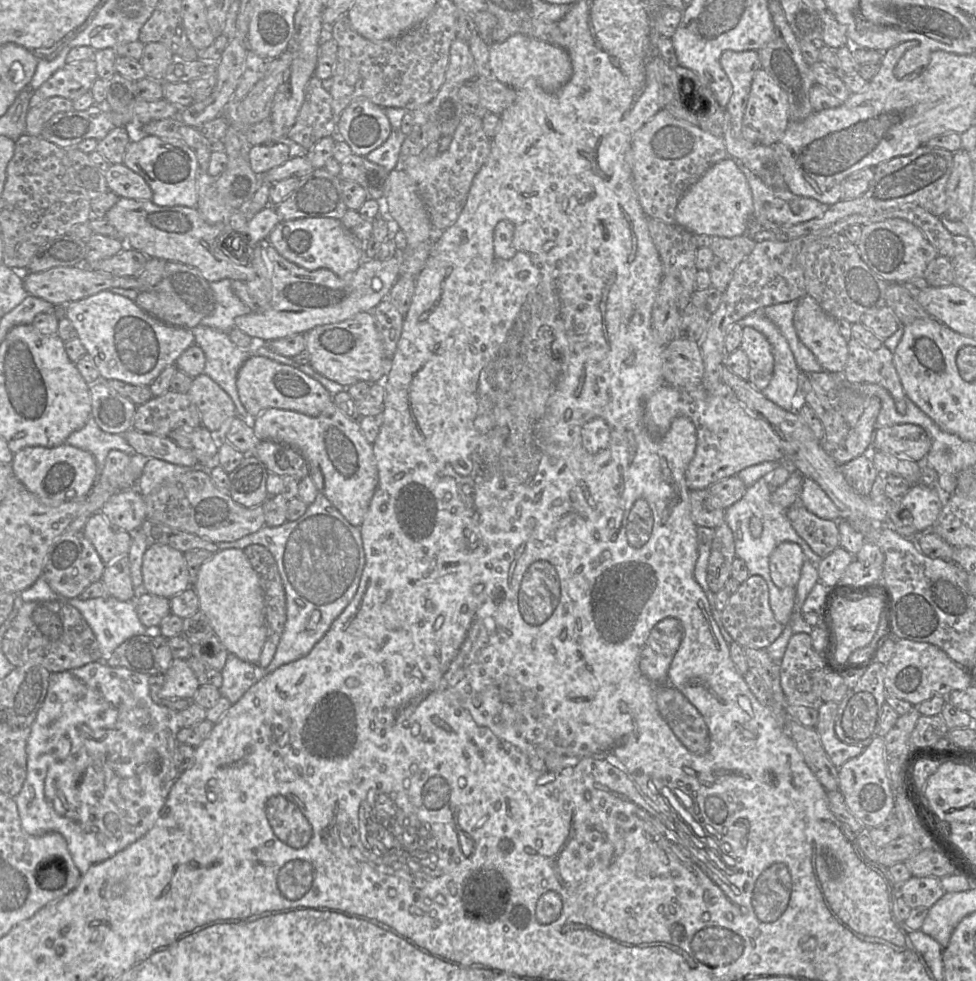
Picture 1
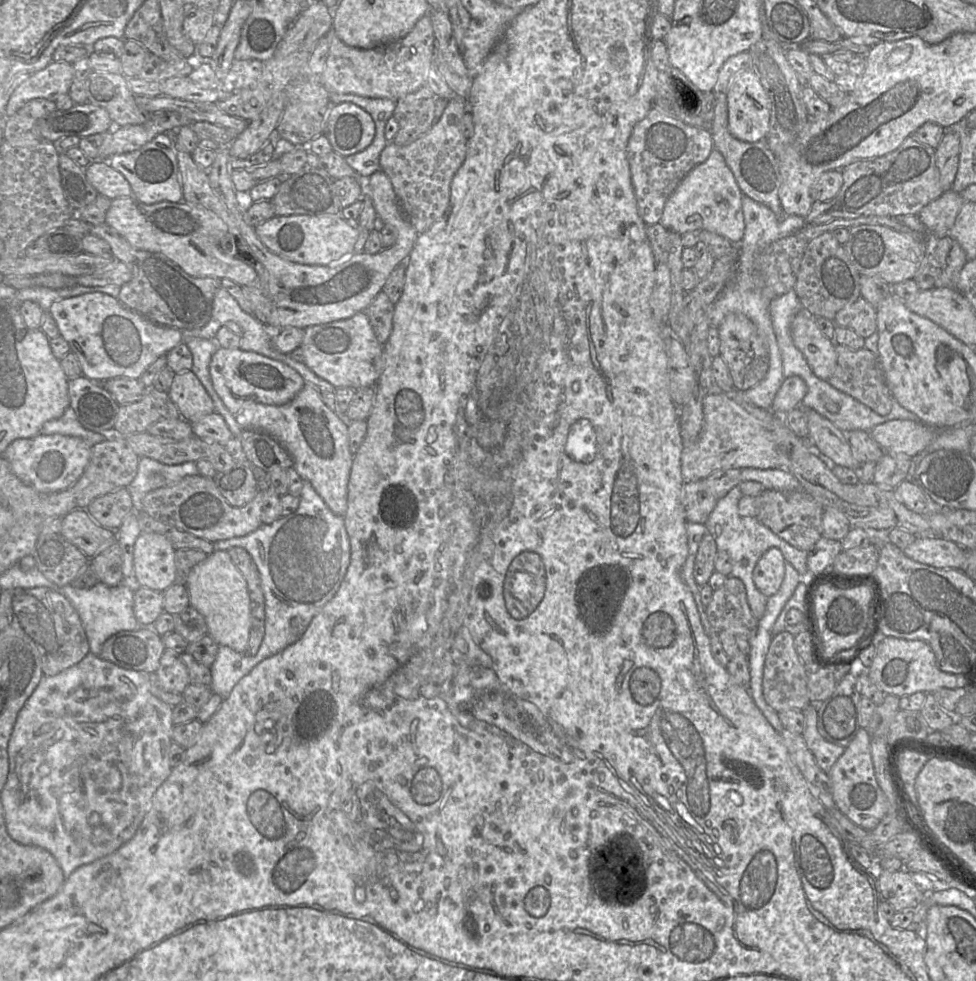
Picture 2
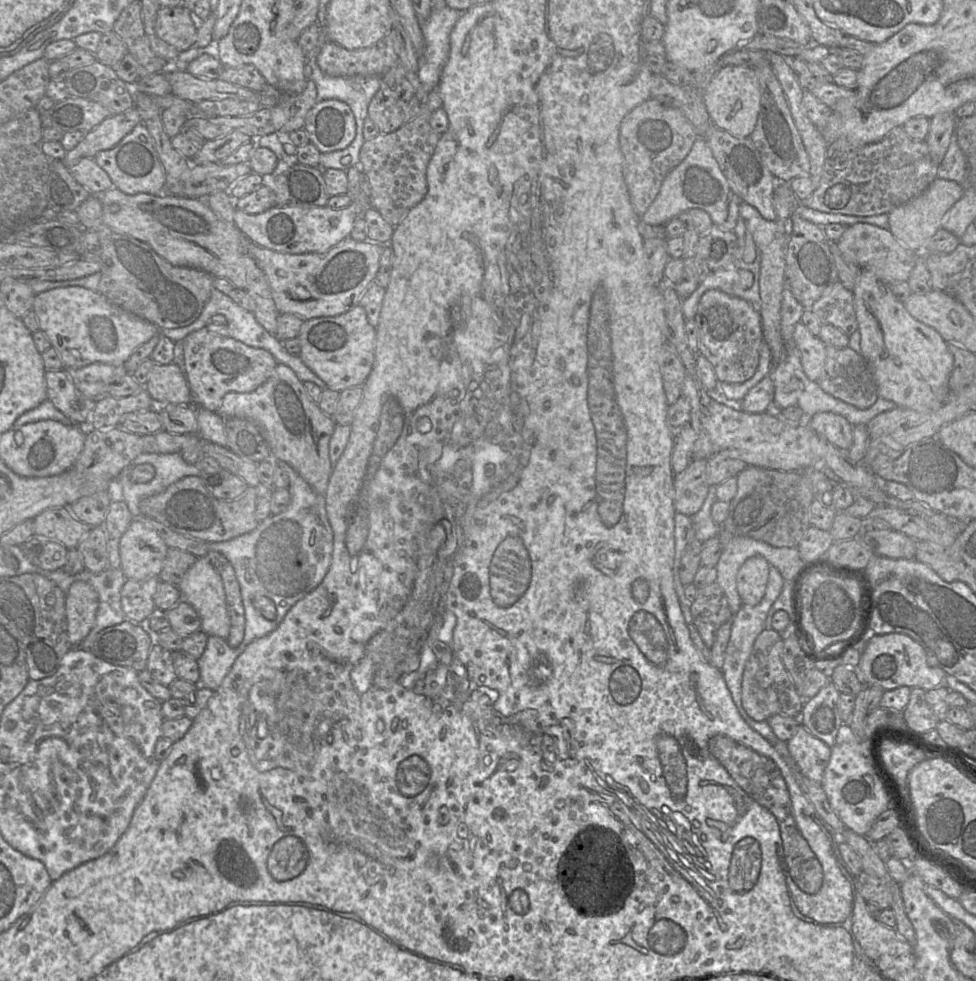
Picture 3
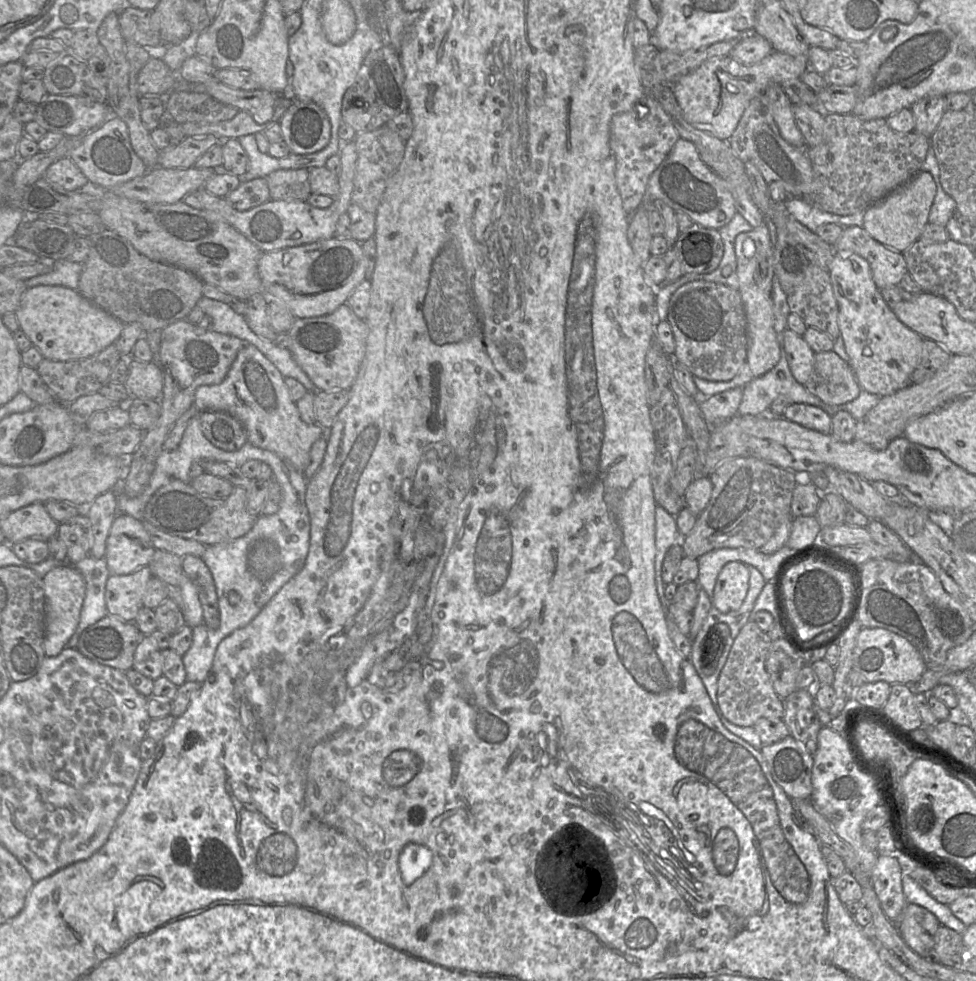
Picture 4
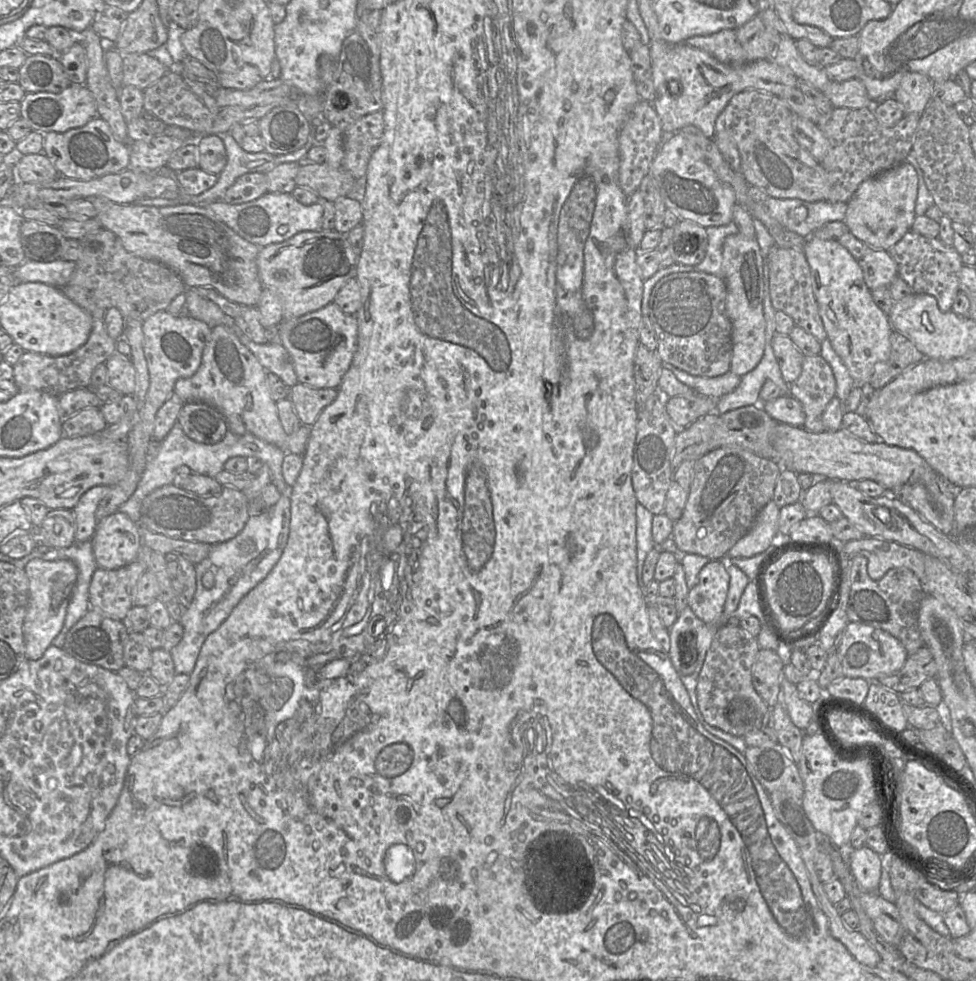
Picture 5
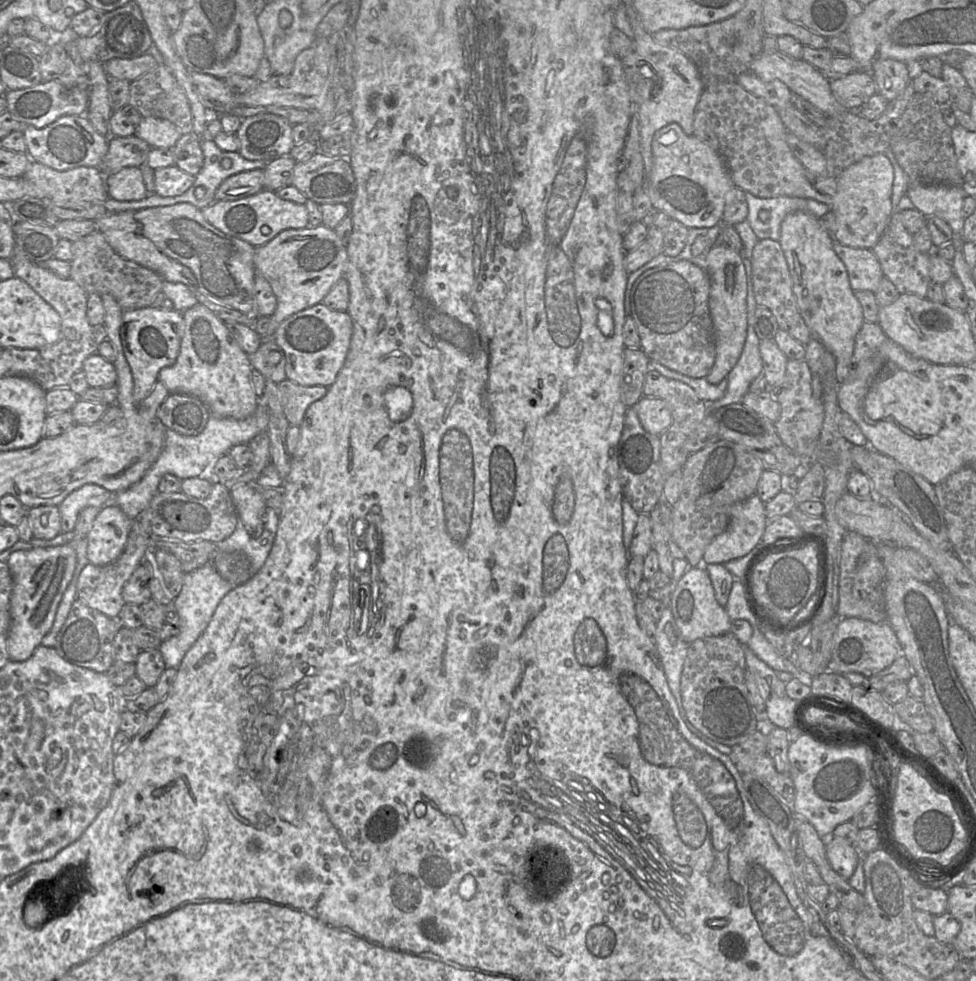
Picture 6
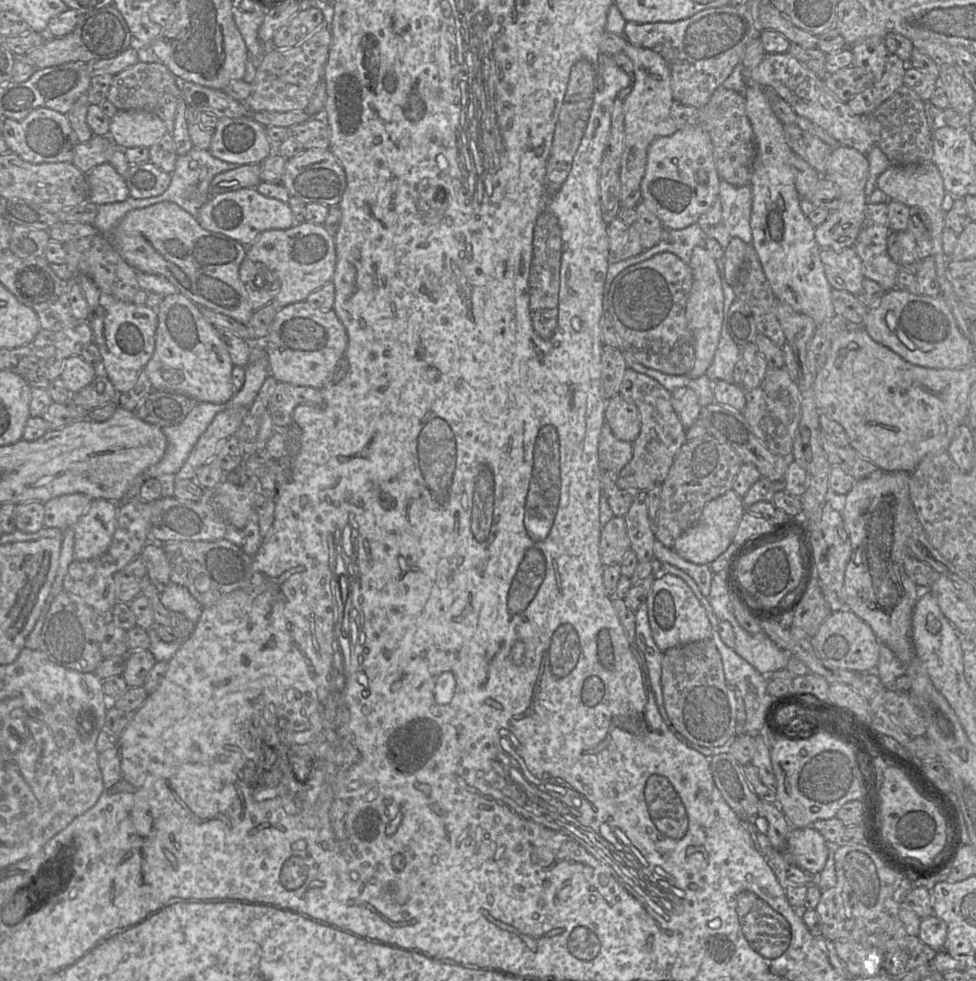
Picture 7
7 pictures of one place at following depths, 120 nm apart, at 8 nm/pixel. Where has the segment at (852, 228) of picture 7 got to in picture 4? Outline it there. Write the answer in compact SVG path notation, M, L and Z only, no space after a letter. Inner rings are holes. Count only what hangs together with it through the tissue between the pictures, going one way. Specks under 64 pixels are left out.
M918 172L880 202L867 208L863 212L862 227L886 247L899 252L905 251L921 238L924 227L929 223L928 217L937 189L938 184L930 172Z

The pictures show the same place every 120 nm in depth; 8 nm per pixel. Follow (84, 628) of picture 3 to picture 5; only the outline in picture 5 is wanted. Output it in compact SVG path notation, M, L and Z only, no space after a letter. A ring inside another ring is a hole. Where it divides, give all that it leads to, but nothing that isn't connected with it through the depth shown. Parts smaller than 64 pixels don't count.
M33 558L26 564L24 571L29 580L29 606L23 624L25 655L28 660L37 660L52 645L64 625L78 570L69 560Z

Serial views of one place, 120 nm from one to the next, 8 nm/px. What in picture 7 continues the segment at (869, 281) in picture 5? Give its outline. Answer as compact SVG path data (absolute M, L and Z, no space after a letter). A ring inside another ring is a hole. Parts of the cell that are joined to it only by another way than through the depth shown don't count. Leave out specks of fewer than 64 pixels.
M853 247L841 250L821 250L820 258L826 278L833 289L858 295L863 288L862 260Z

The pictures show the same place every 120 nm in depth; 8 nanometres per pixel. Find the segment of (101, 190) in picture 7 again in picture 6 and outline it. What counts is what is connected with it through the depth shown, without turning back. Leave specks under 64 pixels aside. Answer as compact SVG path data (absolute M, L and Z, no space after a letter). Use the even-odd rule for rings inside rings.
M146 165L140 168L126 167L106 174L109 198L116 201L138 201L154 194L154 169Z

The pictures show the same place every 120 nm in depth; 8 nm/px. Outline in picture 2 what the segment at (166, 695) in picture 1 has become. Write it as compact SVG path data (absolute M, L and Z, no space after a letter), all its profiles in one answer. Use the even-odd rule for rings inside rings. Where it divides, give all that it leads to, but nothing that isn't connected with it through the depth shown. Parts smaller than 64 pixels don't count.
M170 650L163 652L155 673L161 686L171 693L182 694L190 684L186 666L179 655Z

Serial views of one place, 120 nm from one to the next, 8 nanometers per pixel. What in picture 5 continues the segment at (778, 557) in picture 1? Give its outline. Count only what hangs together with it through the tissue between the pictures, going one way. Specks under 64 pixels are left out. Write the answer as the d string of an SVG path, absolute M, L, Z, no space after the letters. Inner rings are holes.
M711 560L699 572L697 584L689 589L687 606L704 623L723 626L732 620L724 613L729 579L723 562Z

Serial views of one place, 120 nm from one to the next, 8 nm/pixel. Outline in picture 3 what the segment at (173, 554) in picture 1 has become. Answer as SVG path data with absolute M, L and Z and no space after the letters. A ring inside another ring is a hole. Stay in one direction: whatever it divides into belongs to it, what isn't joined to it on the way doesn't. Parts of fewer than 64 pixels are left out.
M133 519L120 539L120 569L127 579L158 577L168 549L154 529L139 519Z

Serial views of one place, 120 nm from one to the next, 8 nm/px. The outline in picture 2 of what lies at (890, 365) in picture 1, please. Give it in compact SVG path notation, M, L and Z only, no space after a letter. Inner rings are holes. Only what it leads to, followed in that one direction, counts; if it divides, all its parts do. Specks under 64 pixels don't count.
M836 344L837 364L834 373L827 380L834 388L860 401L880 415L888 415L894 398L886 383L885 375L877 354L866 348L851 349Z

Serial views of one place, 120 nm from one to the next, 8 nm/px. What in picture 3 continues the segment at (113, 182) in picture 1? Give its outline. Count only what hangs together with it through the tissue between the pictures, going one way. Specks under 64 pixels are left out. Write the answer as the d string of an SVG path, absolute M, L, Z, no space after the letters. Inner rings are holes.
M82 158L69 168L74 179L92 194L101 194L113 188L109 175L93 158Z

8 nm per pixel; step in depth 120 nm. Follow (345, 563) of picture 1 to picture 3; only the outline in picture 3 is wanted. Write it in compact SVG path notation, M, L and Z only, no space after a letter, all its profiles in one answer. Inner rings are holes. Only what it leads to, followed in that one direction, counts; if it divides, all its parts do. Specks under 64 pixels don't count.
M275 459L274 464L289 478L291 501L287 509L259 522L252 532L230 540L209 543L210 551L219 552L230 561L239 582L246 620L242 647L273 632L289 610L323 581L332 560L333 533L326 513L324 496L317 494L288 463ZM210 635L206 648L197 660L200 672L199 685L217 690L229 673L241 649L234 649L226 639Z

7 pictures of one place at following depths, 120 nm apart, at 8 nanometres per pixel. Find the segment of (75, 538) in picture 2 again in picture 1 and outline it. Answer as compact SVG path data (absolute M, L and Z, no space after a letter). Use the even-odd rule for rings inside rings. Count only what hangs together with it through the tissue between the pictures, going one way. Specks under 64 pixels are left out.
M101 512L93 514L82 531L105 564L129 552L132 542L130 532L115 528Z

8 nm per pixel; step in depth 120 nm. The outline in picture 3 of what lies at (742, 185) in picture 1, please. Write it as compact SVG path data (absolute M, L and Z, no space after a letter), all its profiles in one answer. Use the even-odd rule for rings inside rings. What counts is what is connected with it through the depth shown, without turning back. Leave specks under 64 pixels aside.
M698 138L686 158L663 180L655 200L640 217L640 222L660 226L692 209L709 214L714 226L733 232L739 218L741 198L731 189L729 182L704 138Z

